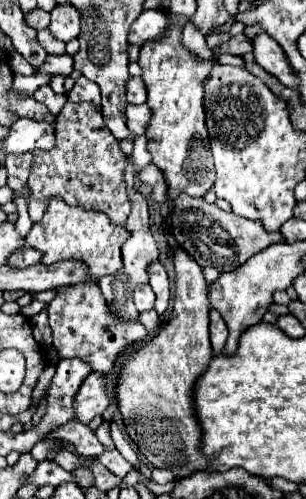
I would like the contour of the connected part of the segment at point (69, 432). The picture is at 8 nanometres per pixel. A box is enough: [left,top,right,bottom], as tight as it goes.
[43,419,105,456]

